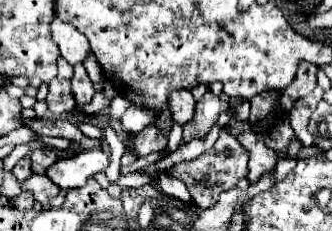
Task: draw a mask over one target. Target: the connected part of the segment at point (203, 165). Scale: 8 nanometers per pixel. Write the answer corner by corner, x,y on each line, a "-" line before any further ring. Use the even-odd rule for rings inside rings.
227,127
221,129
219,133
219,139
215,141
213,145
213,151
207,151
203,155
199,155
197,159
191,159
191,161
185,161
185,163
179,163
179,165
173,165
171,169
167,169
165,173
169,177
175,177
175,179
181,179
189,193
191,193
191,201
205,209
205,207
211,207
217,203
219,195
223,191
229,191
233,189
241,179
247,177
247,159
249,159
249,151
239,143
237,137
233,137

